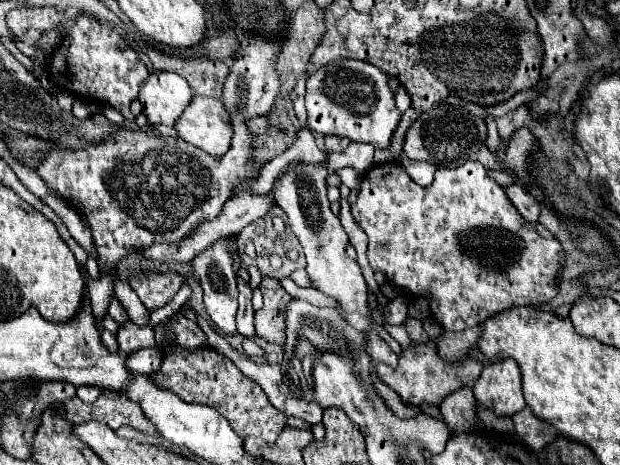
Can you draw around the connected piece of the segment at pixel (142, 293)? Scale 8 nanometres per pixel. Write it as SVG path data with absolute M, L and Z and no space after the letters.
M167 272L167 274L149 274L149 276L135 278L131 282L131 288L137 292L145 308L153 312L165 306L167 302L171 302L175 292L179 292L181 284L183 284L181 276Z

